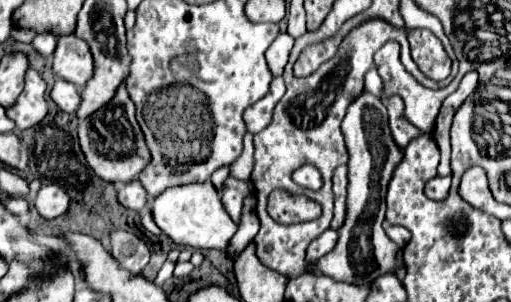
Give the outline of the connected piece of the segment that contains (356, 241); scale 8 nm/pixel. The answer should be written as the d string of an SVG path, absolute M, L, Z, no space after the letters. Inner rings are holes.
M363 92L363 96L359 96L347 110L347 116L343 120L343 134L345 134L345 142L347 142L347 150L349 150L349 186L347 186L347 212L345 212L345 222L339 228L339 240L335 244L335 248L325 254L323 258L317 260L317 270L333 280L339 282L347 282L347 284L369 284L371 278L383 274L383 272L393 272L395 266L399 266L399 258L401 258L401 248L397 244L393 244L385 230L383 230L383 220L385 220L385 194L387 194L387 186L393 178L395 168L401 164L403 160L403 150L395 144L389 124L387 124L387 108L385 104L369 94Z

